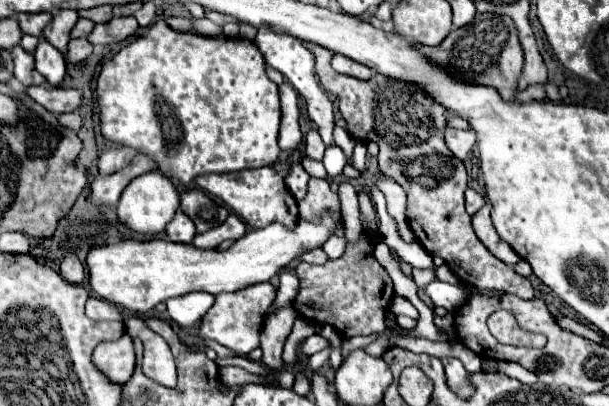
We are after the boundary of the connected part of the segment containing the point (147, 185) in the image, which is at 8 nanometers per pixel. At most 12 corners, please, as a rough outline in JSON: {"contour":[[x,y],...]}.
{"contour":[[153,170],[129,182],[119,222],[157,236],[173,220],[179,194]]}

